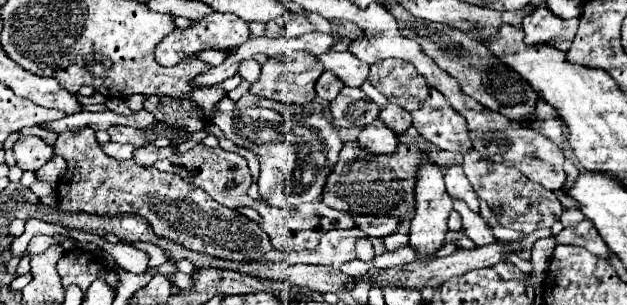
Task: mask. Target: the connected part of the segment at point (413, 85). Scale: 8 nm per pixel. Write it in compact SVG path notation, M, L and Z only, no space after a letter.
M386 58L372 64L368 80L388 98L388 102L398 106L406 102L424 102L428 98L426 78L404 60Z

